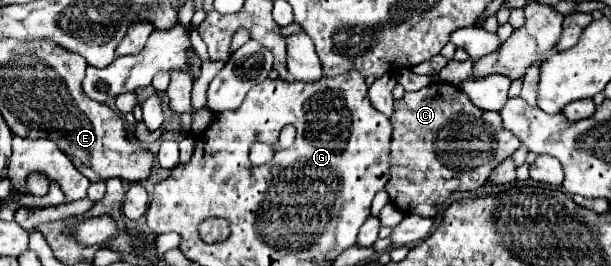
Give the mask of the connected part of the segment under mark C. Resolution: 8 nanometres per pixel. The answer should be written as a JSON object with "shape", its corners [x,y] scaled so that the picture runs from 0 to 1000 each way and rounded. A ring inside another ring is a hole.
{"shape":[[[707,305],[700,327],[687,342],[671,342],[658,372],[645,380],[642,462],[642,553],[638,553],[638,673],[628,718],[638,741],[638,763],[658,793],[661,808],[694,808],[710,816],[714,771],[727,763],[740,718],[766,718],[786,703],[802,643],[835,590],[851,523],[845,523],[835,492],[818,470],[818,432],[812,417],[792,417],[773,395],[766,357],[759,357],[750,327],[723,305]]]}

